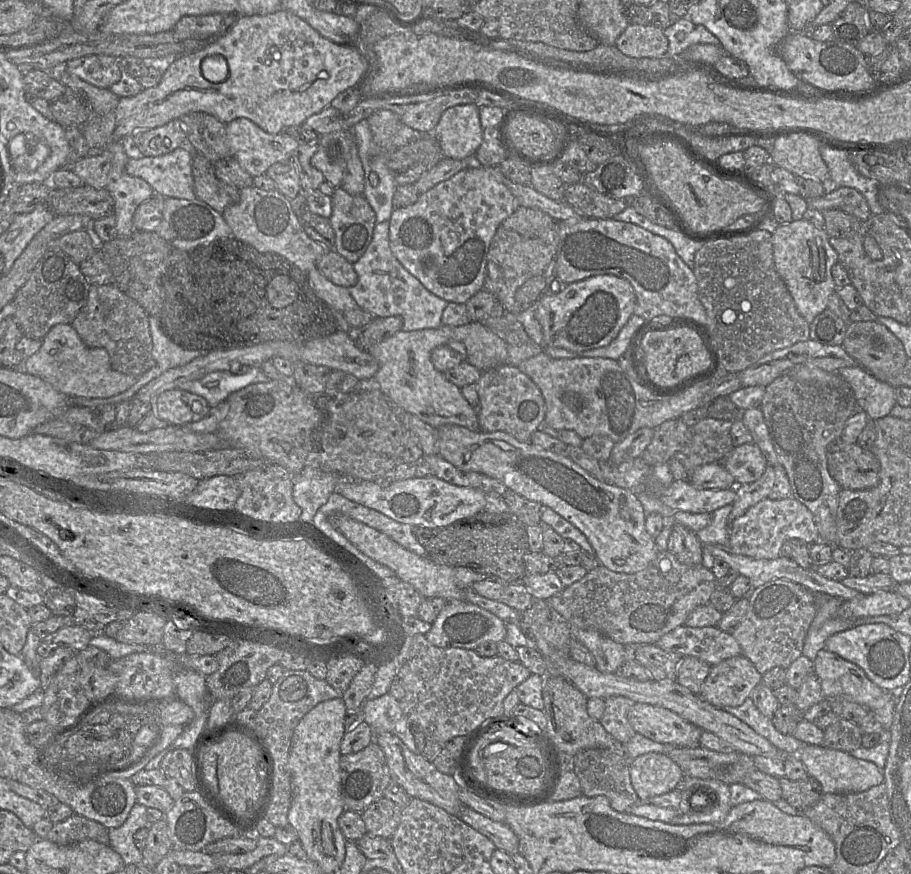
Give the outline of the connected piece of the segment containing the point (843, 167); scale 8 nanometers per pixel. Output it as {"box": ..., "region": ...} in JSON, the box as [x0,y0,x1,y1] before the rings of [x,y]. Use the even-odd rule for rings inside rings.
{"box":[820,146,882,215],"region":[[[820,146],[820,155],[825,162],[831,179],[831,187],[849,187],[858,190],[867,200],[872,215],[882,214],[876,192],[879,183],[876,180],[861,175],[850,161],[850,152]]]}

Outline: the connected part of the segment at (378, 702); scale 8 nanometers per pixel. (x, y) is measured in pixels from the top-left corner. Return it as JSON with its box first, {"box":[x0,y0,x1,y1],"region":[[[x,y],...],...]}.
{"box":[353,693,420,754],"region":[[[386,693],[375,699],[367,699],[356,709],[358,719],[353,724],[366,721],[375,736],[383,732],[397,735],[414,753],[420,754],[410,728],[410,720],[404,714],[400,701]]]}

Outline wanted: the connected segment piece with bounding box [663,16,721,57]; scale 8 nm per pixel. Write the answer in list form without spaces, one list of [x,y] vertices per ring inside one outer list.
[[[685,16],[664,29],[663,33],[669,42],[667,54],[672,57],[679,57],[693,44],[708,43],[721,46],[719,39],[705,26],[694,24]]]

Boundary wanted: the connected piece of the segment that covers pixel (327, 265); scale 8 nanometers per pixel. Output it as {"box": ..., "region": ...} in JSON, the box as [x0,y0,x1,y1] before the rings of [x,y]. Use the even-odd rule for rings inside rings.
{"box":[317,250,358,287],"region":[[[330,250],[317,261],[319,272],[330,282],[342,287],[352,287],[358,281],[353,263],[347,261],[335,250]]]}

